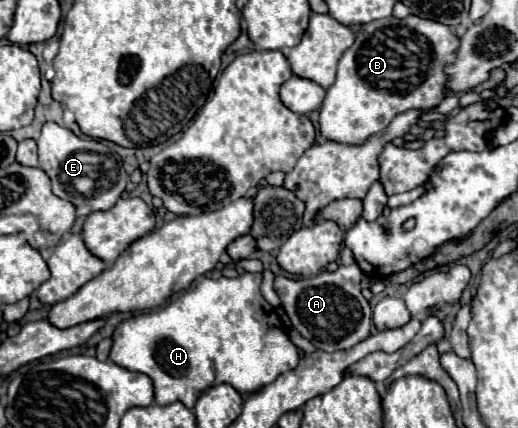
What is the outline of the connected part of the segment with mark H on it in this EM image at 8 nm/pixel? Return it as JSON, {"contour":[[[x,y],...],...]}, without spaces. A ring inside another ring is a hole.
{"contour":[[[244,272],[238,278],[202,278],[194,288],[182,292],[178,300],[162,306],[158,312],[144,312],[124,320],[114,330],[114,352],[110,350],[110,360],[128,370],[148,374],[154,382],[154,400],[158,406],[172,402],[182,402],[192,408],[198,396],[216,384],[230,384],[240,394],[250,394],[262,386],[274,382],[280,374],[296,368],[298,348],[290,342],[280,318],[270,312],[270,306],[260,294],[262,274]]]}

